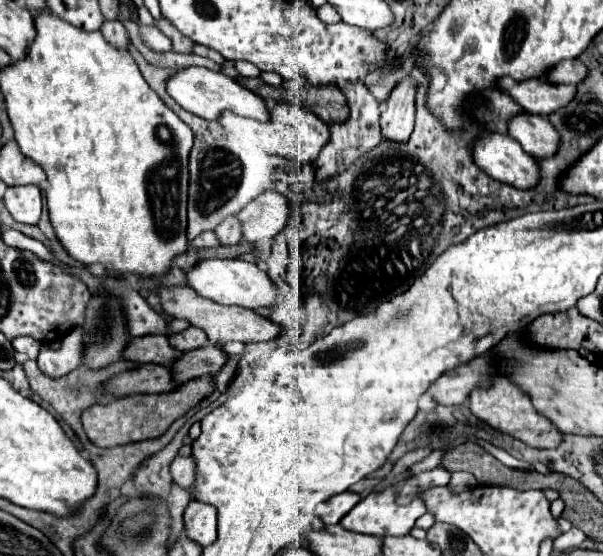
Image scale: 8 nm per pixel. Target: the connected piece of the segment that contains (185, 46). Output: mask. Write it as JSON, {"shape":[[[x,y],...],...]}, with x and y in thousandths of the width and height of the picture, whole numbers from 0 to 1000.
{"shape":[[[265,29],[262,36],[259,36],[259,50],[265,50],[282,72],[285,72],[285,79],[289,79],[289,94],[302,94],[302,97],[318,97],[318,83],[322,83],[322,76],[315,72],[315,68],[308,68],[308,65],[302,65],[272,29]]]}

